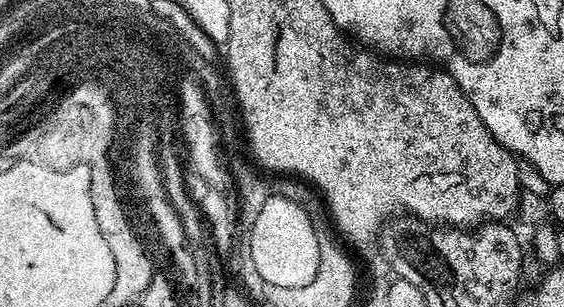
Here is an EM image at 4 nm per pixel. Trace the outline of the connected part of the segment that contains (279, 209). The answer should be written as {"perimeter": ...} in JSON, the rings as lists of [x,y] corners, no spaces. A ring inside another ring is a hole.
{"perimeter":[[[271,195],[260,206],[256,224],[249,229],[249,247],[258,273],[273,286],[296,288],[313,282],[317,275],[317,237],[306,210],[299,204],[288,203],[285,197]]]}

